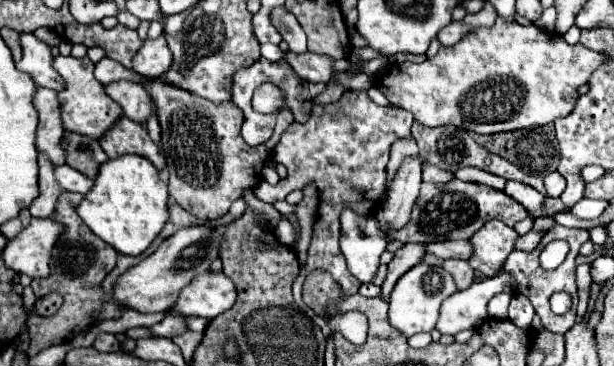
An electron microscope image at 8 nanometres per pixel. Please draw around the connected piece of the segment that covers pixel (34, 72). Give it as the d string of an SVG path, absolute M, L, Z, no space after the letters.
M30 32L20 34L20 46L22 46L22 60L16 64L20 72L26 72L32 76L32 80L38 86L46 86L52 90L62 90L62 78L52 68L52 52L50 46L38 40Z

